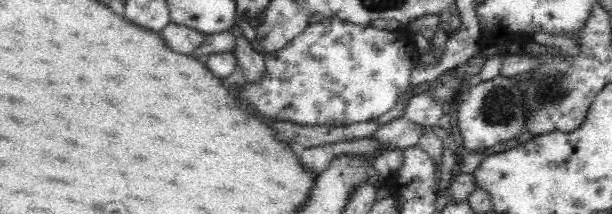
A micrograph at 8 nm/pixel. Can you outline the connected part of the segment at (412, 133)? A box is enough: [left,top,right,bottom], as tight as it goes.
[372,116,423,149]

